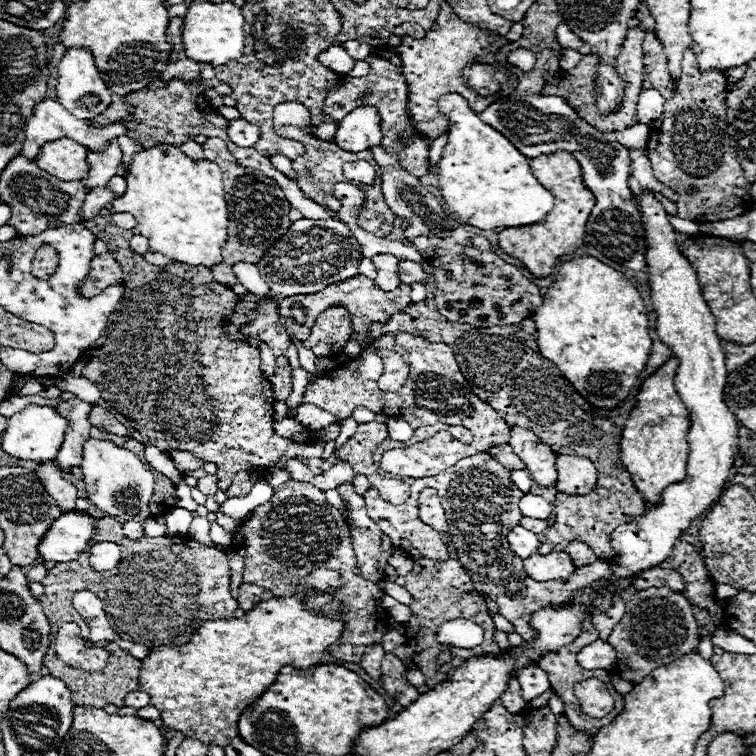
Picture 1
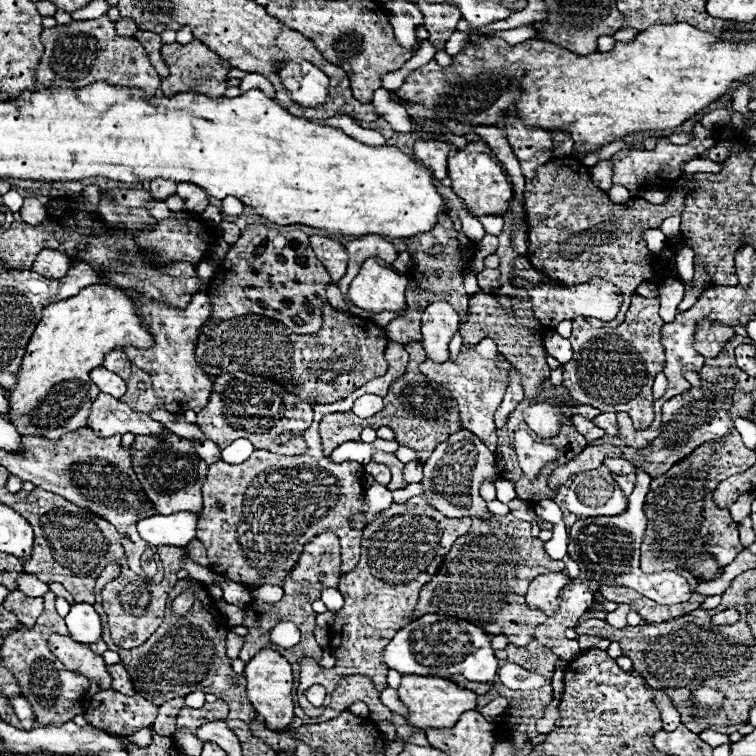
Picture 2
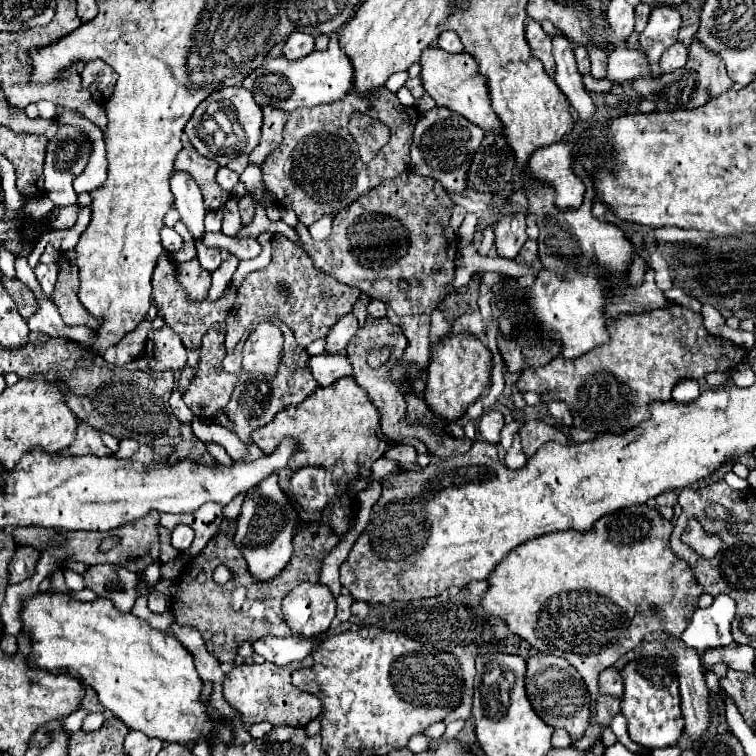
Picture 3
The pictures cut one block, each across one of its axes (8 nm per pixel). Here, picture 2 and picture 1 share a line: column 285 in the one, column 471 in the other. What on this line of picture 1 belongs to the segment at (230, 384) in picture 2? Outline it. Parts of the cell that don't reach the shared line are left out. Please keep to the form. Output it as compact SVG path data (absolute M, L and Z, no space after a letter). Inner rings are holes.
M408 332L384 334L370 348L366 348L356 360L350 360L340 368L322 372L322 376L306 388L304 402L326 410L340 420L348 418L356 406L364 406L376 414L400 416L414 430L422 426L434 426L438 422L450 426L464 426L472 432L474 448L478 452L486 452L490 446L498 446L502 442L508 442L510 438L510 426L488 402L482 402L472 392L472 386L462 376L452 350L446 344L428 342ZM376 348L394 350L402 354L402 358L410 364L410 374L402 390L382 392L376 386L376 378L382 374L382 360L374 354Z

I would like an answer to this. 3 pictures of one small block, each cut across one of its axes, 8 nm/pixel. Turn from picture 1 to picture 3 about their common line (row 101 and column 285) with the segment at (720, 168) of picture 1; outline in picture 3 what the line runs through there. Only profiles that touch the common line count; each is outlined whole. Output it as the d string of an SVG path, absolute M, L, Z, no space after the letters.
M312 656L298 660L288 666L276 666L272 662L262 664L236 664L224 678L224 698L226 702L236 708L244 716L244 724L252 726L256 722L270 722L272 726L300 726L304 728L320 714L322 702L312 694L300 692L290 682L290 672L296 668L312 666Z

